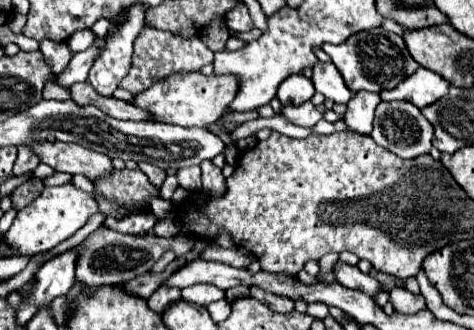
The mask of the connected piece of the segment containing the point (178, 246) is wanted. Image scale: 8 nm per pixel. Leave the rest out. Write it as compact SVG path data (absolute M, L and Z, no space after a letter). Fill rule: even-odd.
M101 225L97 231L93 231L83 243L75 247L77 261L75 261L75 277L77 281L99 287L99 285L121 285L125 281L135 279L139 273L147 273L151 265L167 251L173 249L177 255L185 255L191 249L191 243L195 239L191 237L171 237L161 239L157 235L123 235L119 231L109 229L107 225Z

